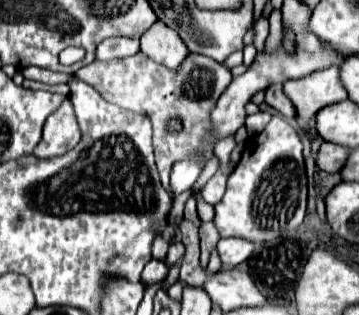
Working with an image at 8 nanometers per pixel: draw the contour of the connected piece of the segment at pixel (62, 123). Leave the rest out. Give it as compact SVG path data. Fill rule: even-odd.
M66 98L58 110L54 110L44 122L44 136L34 150L36 158L54 158L72 150L82 138L74 106Z

